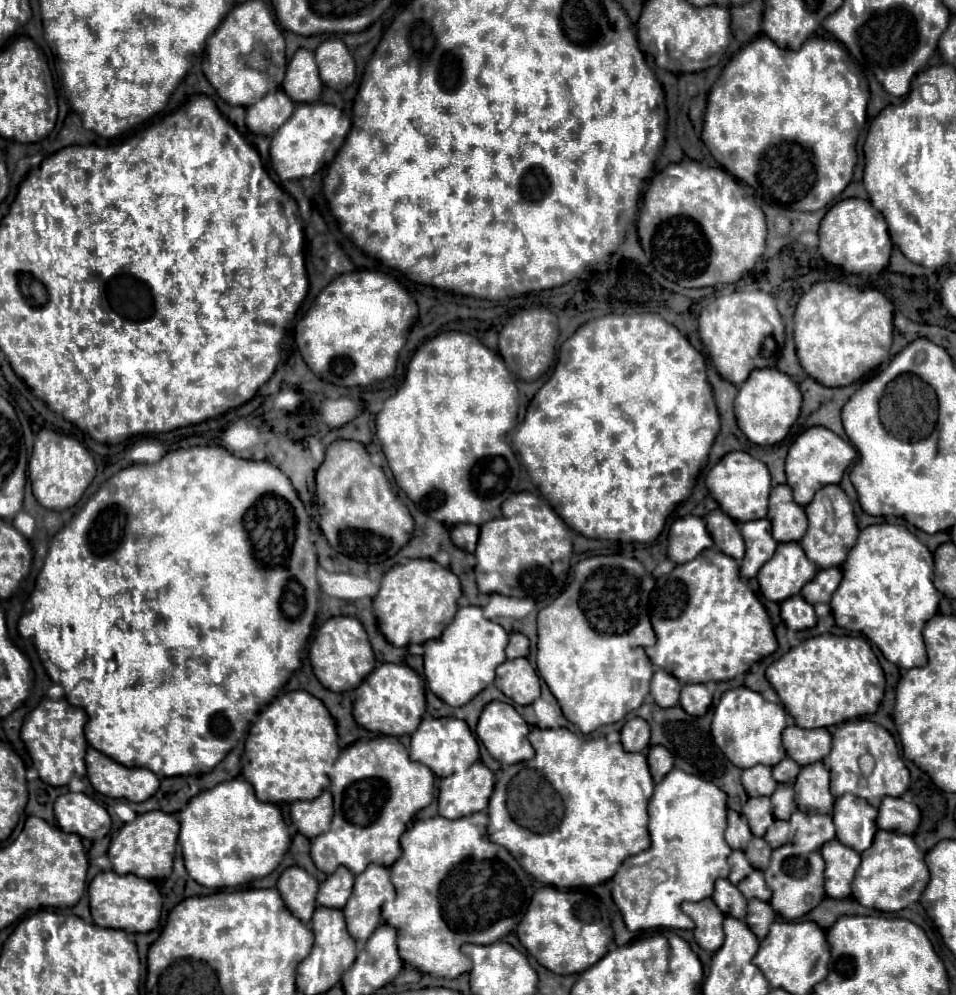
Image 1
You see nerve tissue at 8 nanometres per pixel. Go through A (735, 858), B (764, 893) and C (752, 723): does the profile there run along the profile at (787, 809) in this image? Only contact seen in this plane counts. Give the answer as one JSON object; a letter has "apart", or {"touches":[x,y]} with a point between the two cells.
{"A":"apart","B":"apart","C":"apart"}

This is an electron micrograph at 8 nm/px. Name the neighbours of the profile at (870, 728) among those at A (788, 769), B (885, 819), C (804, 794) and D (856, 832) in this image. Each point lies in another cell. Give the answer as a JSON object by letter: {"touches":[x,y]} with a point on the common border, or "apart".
{"A":"apart","B":{"touches":[886,796]},"C":{"touches":[829,779]},"D":{"touches":[858,797]}}

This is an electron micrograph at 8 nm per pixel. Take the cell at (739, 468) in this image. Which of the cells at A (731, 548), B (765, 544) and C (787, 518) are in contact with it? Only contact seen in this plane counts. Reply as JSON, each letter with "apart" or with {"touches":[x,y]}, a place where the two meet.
{"A":{"touches":[729,515]},"B":{"touches":[752,520]},"C":{"touches":[767,501]}}

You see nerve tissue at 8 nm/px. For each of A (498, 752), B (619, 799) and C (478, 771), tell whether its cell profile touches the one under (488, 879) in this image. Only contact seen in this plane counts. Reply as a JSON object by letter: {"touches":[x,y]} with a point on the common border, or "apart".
{"A":"apart","B":{"touches":[511,854]},"C":{"touches":[453,819]}}

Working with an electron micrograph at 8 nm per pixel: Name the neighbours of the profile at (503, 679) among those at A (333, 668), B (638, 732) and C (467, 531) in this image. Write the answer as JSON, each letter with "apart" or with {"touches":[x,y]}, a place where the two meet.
{"A":"apart","B":"apart","C":"apart"}

